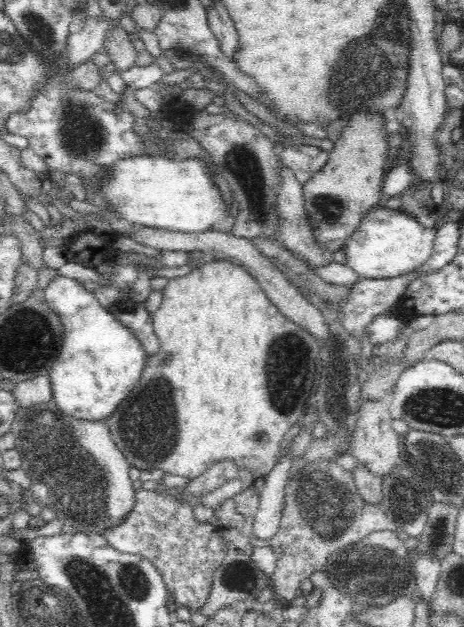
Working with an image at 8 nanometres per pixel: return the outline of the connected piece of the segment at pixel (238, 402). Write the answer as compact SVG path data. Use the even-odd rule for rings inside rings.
M211 257L205 259L199 262L189 274L170 279L163 288L163 293L164 298L160 308L153 314L153 327L158 335L160 348L158 352L146 359L141 379L132 388L130 394L118 403L116 410L110 414L110 418L104 418L106 426L110 428L112 440L116 442L116 448L122 452L130 468L135 467L140 471L160 469L164 474L188 478L189 481L206 474L214 464L228 462L228 460L234 462L240 471L249 471L255 478L264 478L276 464L284 434L287 434L296 422L303 420L307 406L313 399L315 374L323 353L322 346L306 329L298 326L279 311L279 308L258 285L258 281L244 267L239 267L230 261Z

